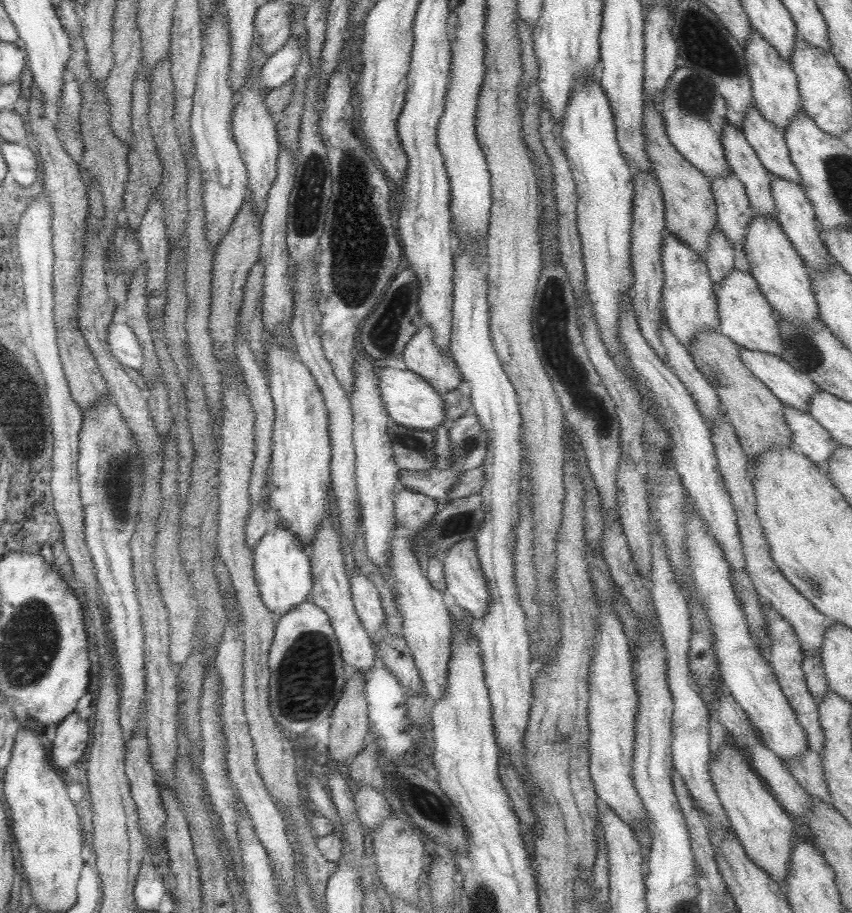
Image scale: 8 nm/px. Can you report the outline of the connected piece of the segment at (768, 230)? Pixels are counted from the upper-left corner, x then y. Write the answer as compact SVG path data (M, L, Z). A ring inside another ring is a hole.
M751 216L742 240L742 251L747 259L748 272L757 283L760 293L777 316L790 323L812 323L817 318L815 297L810 275L804 260L792 247L789 239L774 218Z

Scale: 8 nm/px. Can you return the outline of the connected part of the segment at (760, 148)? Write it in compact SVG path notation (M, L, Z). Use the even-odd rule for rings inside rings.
M752 103L743 115L740 130L762 168L778 179L799 183L797 171L784 143L784 133L763 119Z

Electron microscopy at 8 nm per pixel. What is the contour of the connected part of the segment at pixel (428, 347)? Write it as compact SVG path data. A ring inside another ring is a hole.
M424 323L405 344L400 366L417 373L441 397L456 389L461 381L452 358L436 347L431 329Z

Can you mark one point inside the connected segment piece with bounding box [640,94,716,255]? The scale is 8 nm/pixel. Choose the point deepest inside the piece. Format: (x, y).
(689, 210)

